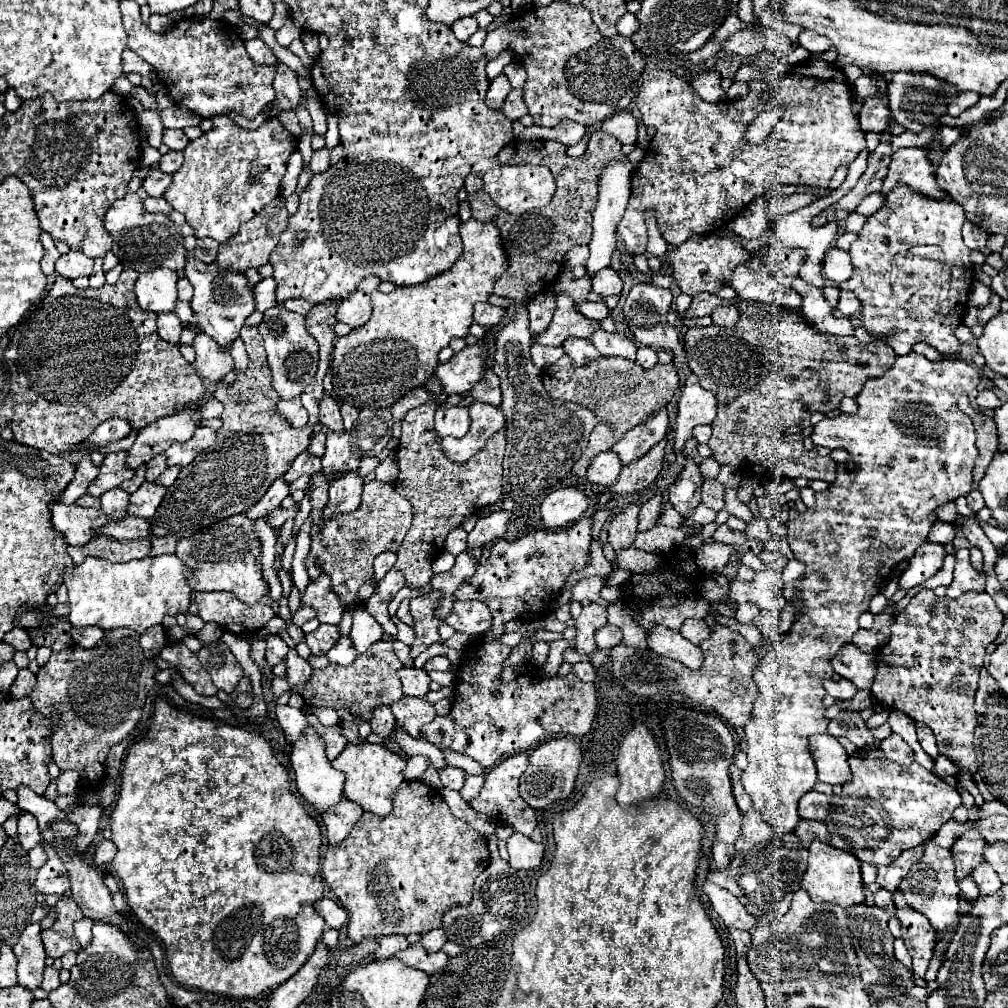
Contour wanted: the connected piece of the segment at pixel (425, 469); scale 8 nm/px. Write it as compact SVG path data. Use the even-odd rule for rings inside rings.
M426 403L426 405L410 409L406 413L406 417L402 419L402 437L400 437L400 445L396 449L400 473L398 473L398 479L392 485L402 497L406 497L412 503L414 519L412 519L412 525L408 529L406 539L402 541L400 549L396 551L398 559L396 559L394 569L398 569L404 575L406 587L410 587L410 589L424 587L424 585L430 583L430 579L434 575L432 573L432 561L444 551L444 539L454 527L460 527L466 517L474 515L482 507L502 499L502 455L504 455L504 445L506 445L506 431L504 429L496 431L496 435L492 435L488 439L486 449L480 449L474 457L468 459L468 463L458 465L458 463L454 463L446 457L446 453L442 451L442 445L440 445L440 437L432 429L432 415L436 413L436 409L438 409L438 403Z

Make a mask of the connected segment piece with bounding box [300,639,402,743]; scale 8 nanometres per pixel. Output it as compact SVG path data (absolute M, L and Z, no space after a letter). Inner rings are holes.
M376 641L366 653L358 655L350 665L330 663L326 669L312 669L312 677L302 685L300 695L306 705L332 707L340 717L340 729L348 743L360 743L358 727L372 717L374 707L394 703L402 697L402 685L396 671L402 667L400 659L392 651L390 641Z

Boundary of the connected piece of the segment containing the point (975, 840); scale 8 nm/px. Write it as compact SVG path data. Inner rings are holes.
M968 831L954 841L950 851L952 851L952 859L956 865L956 877L958 879L968 877L972 873L972 869L984 861L982 859L984 845L986 845L986 841L976 831Z

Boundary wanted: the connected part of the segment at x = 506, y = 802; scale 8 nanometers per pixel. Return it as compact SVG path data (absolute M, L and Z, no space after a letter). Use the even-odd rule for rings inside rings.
M518 753L512 755L500 763L496 763L488 773L486 773L486 781L482 791L478 793L478 797L470 799L468 805L492 819L498 819L498 823L506 823L510 825L516 833L522 833L526 837L532 835L534 827L536 827L536 813L532 807L528 807L528 803L520 797L518 793L518 779L524 773L524 767L528 767L528 755L526 753Z

